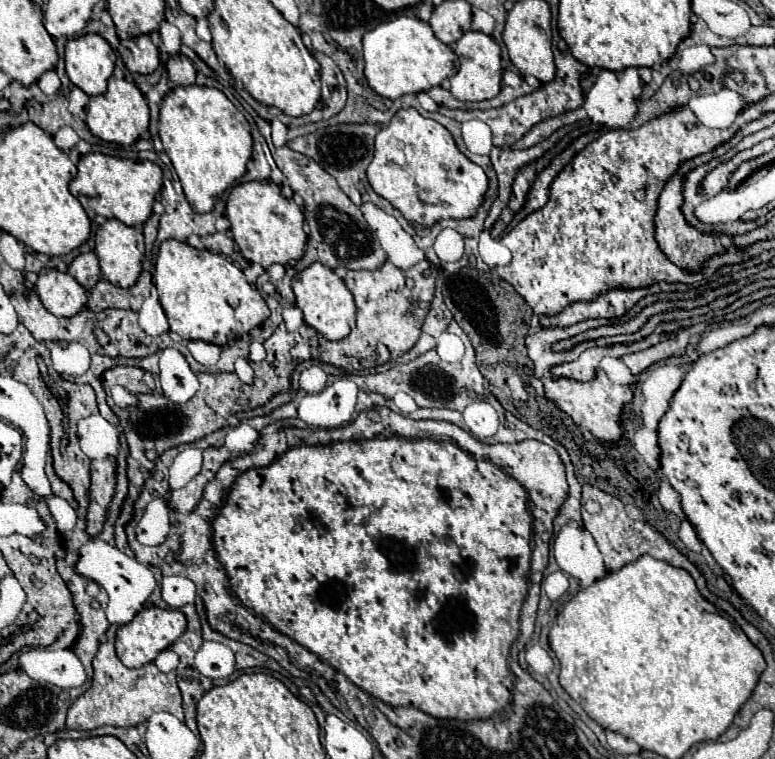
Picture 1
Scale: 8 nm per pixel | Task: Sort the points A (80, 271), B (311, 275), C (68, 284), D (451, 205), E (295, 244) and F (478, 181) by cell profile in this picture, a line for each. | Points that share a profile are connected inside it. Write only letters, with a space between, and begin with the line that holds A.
A
B
C
D F
E

